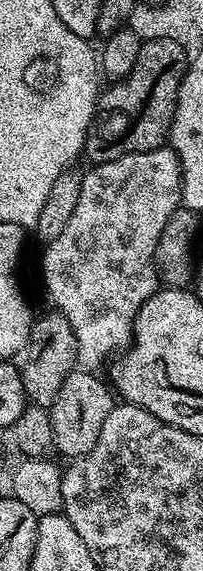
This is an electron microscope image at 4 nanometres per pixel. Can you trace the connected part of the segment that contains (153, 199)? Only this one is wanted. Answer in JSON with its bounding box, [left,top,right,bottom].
[42,145,182,369]

